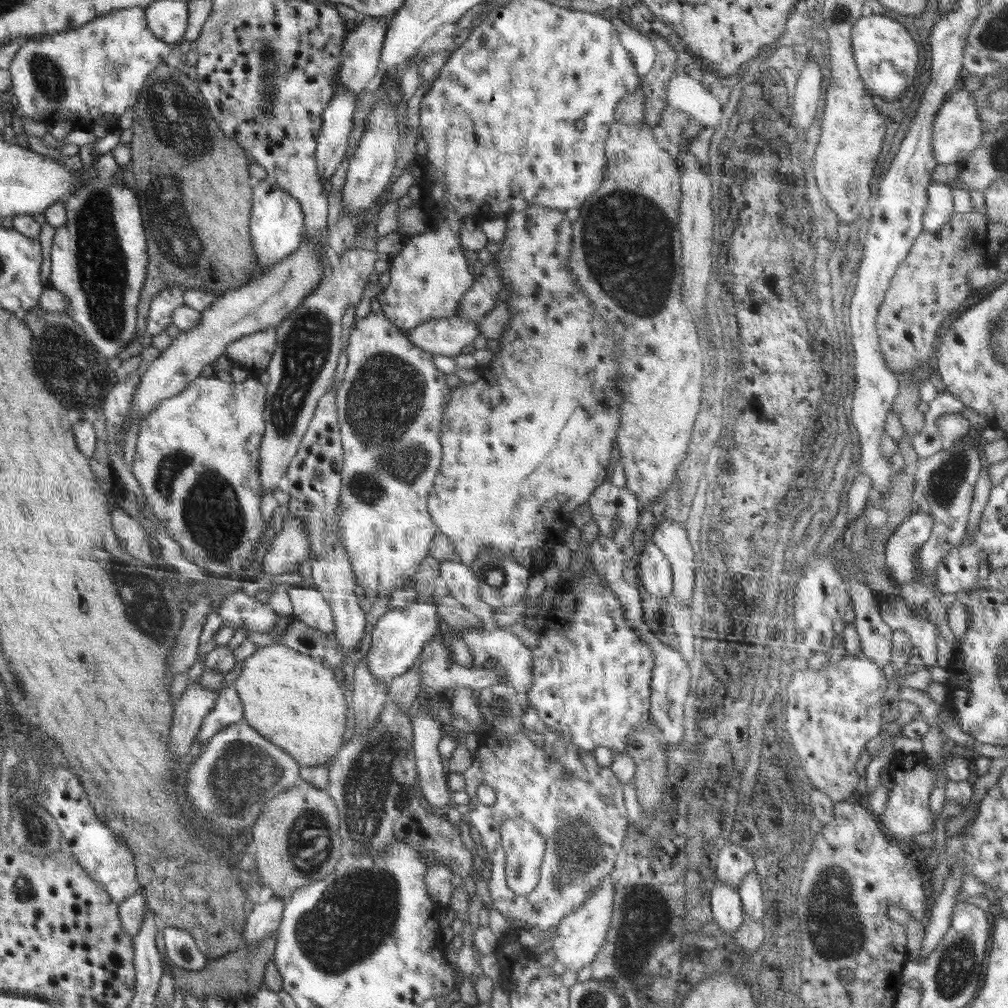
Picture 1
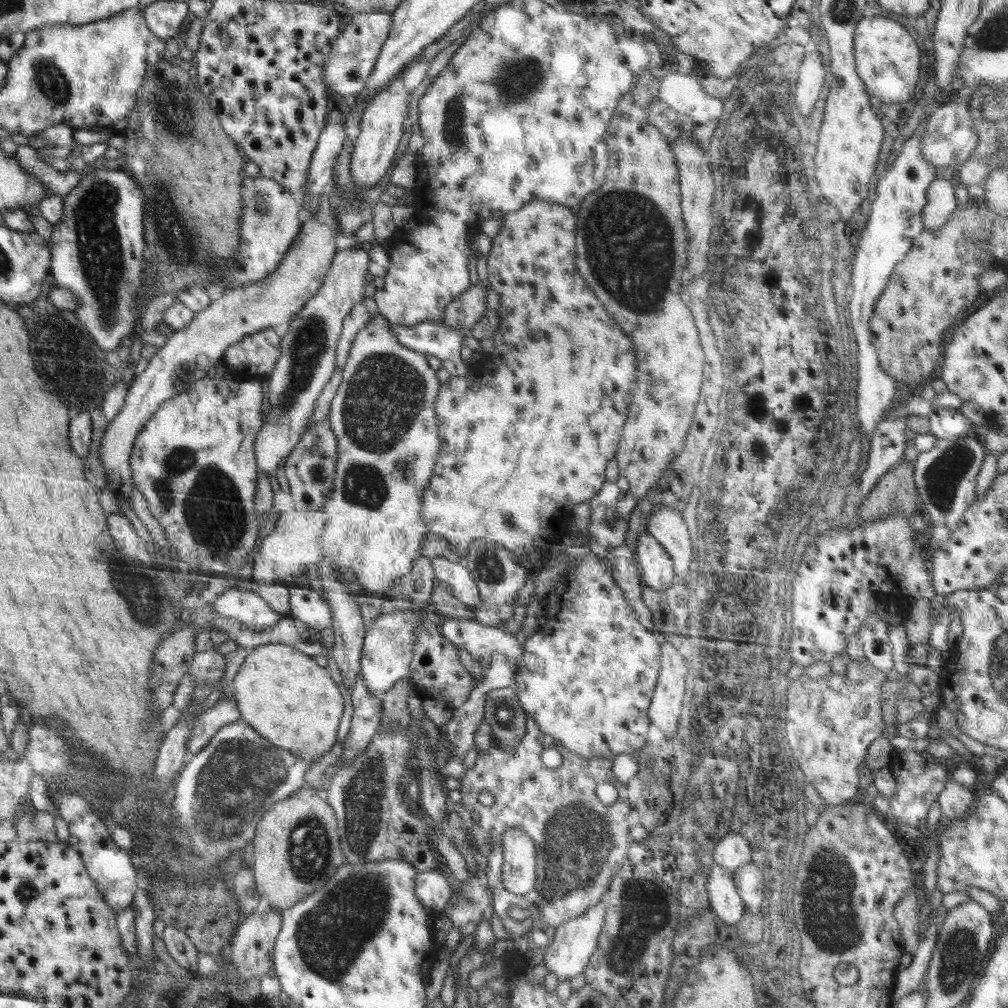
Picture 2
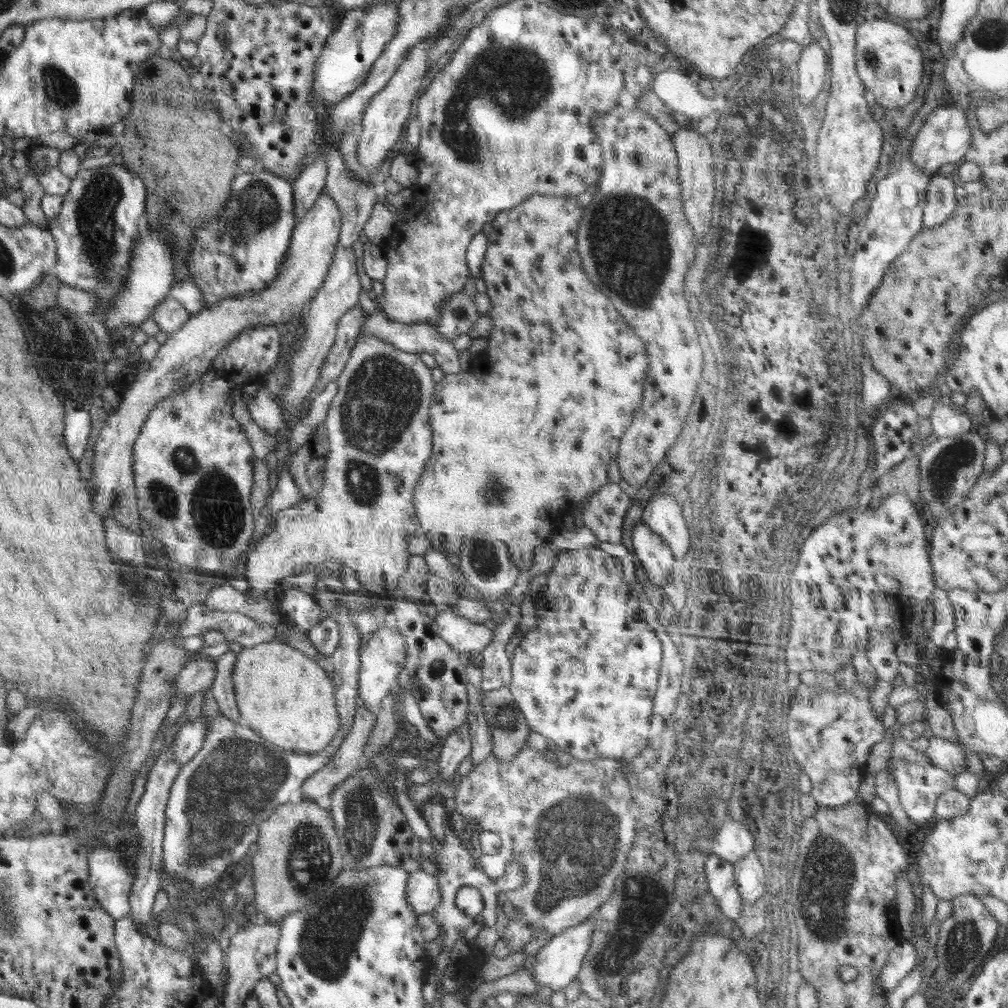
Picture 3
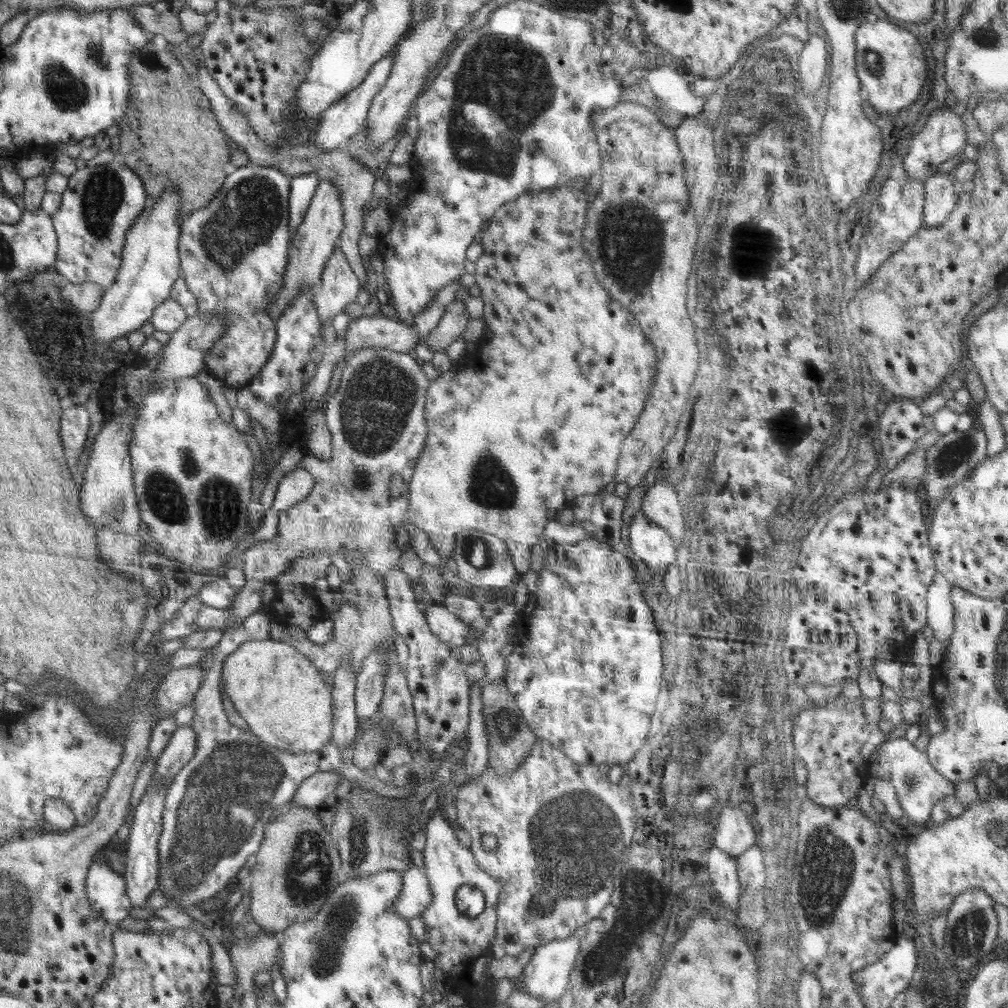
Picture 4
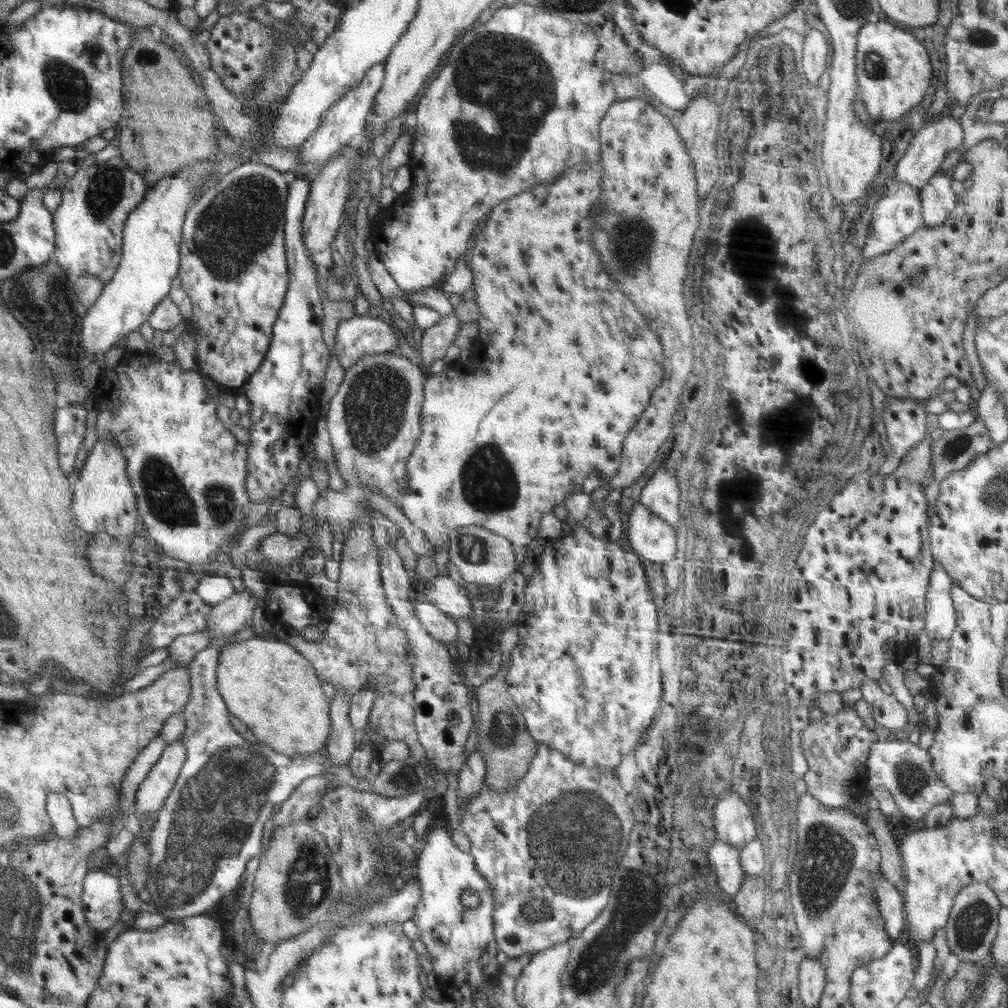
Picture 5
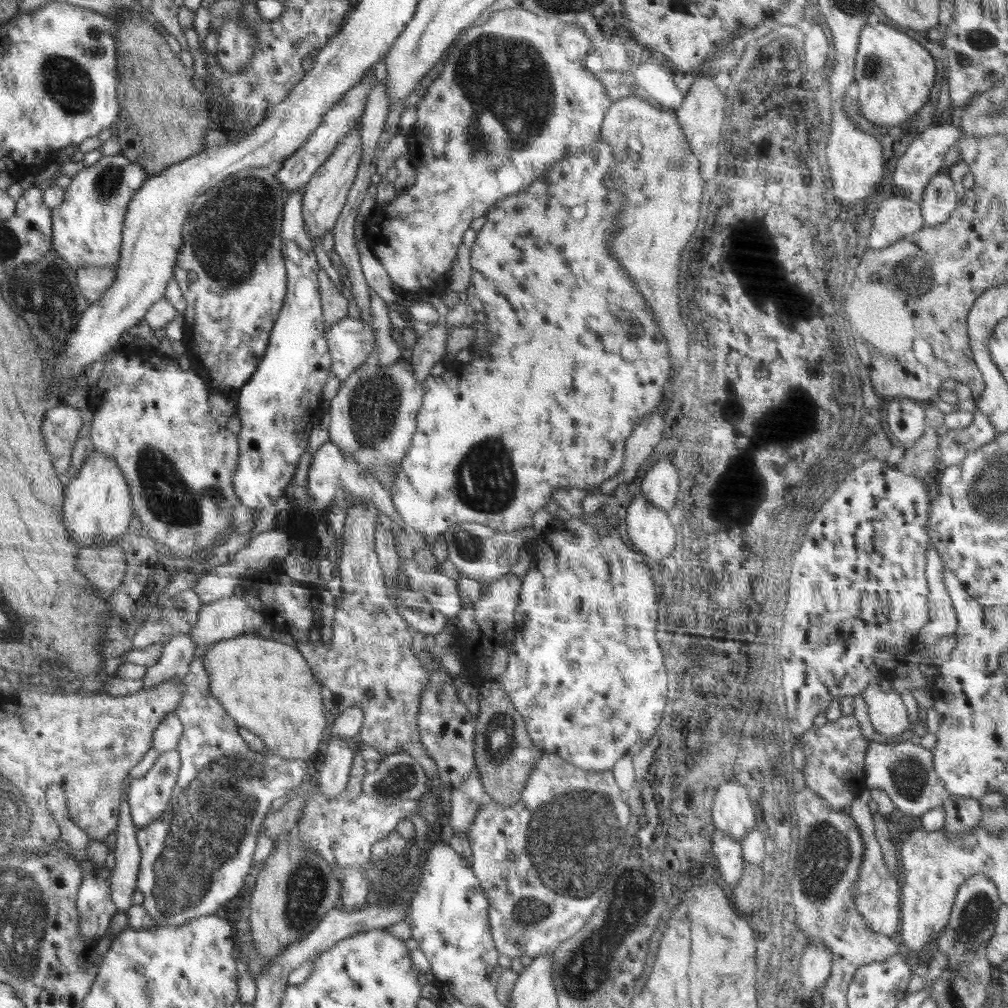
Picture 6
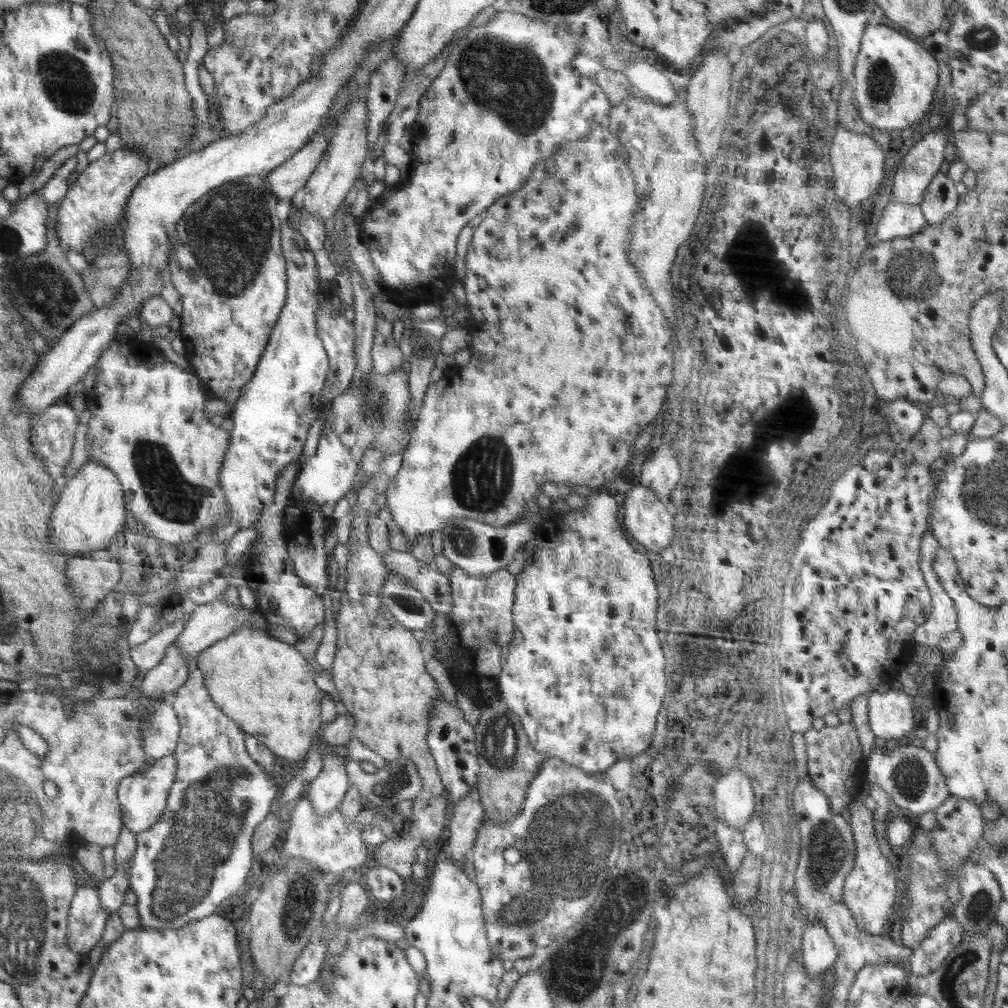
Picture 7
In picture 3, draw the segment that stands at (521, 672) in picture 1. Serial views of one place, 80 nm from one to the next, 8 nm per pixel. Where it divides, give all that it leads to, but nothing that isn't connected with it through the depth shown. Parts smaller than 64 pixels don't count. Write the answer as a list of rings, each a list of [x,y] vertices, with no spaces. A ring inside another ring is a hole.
[[[431,611],[438,634],[461,655],[481,653],[490,642],[493,632],[491,624],[472,623],[453,612]]]

